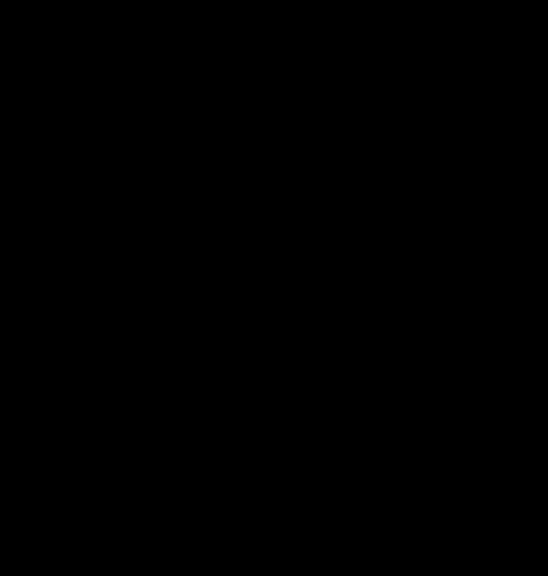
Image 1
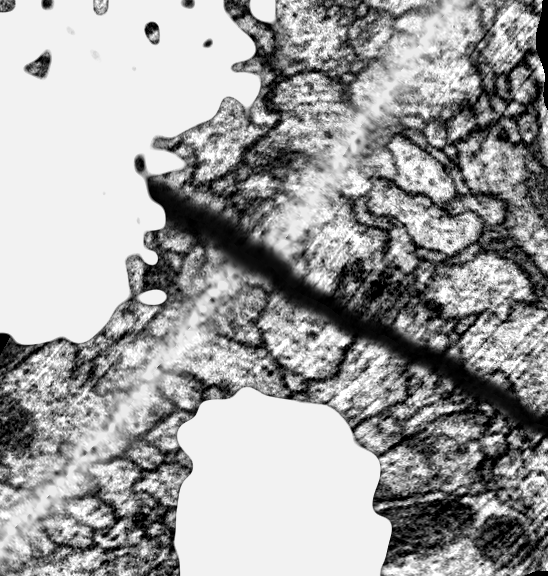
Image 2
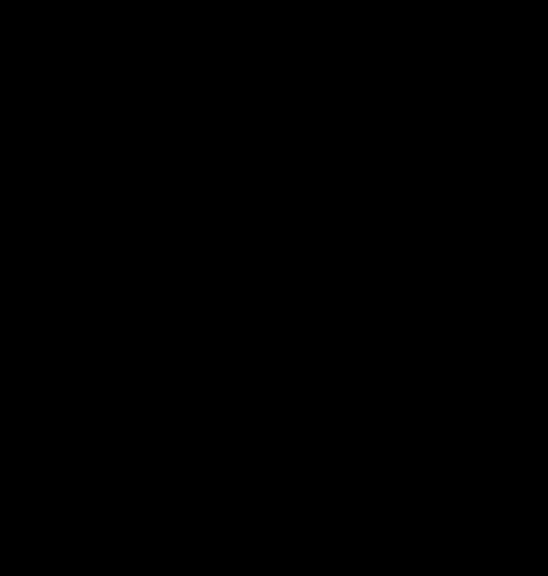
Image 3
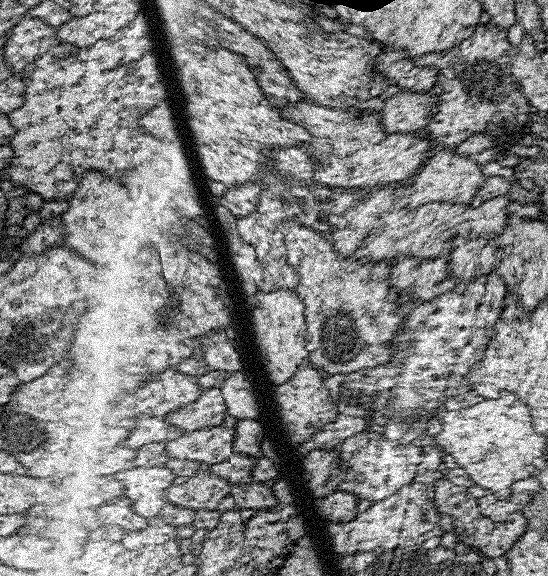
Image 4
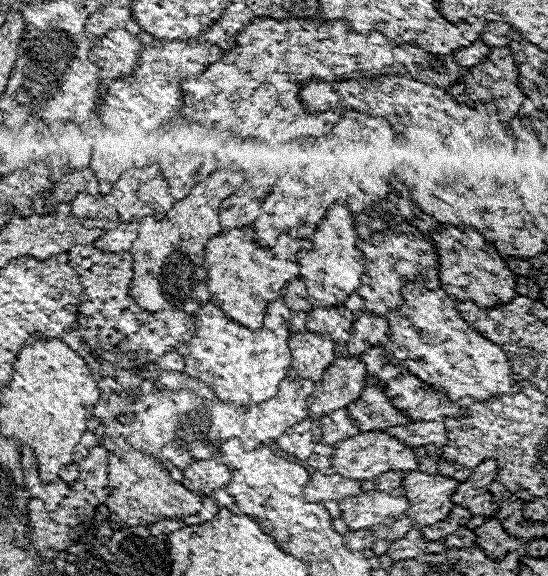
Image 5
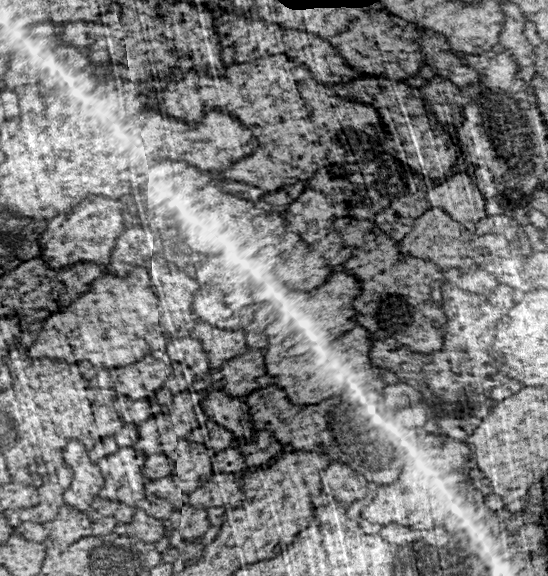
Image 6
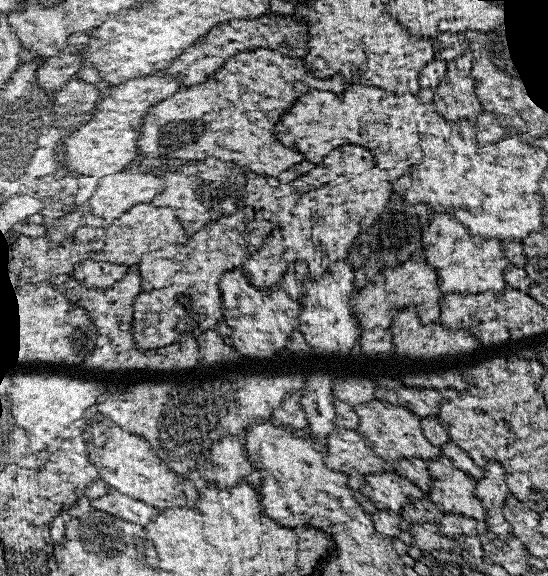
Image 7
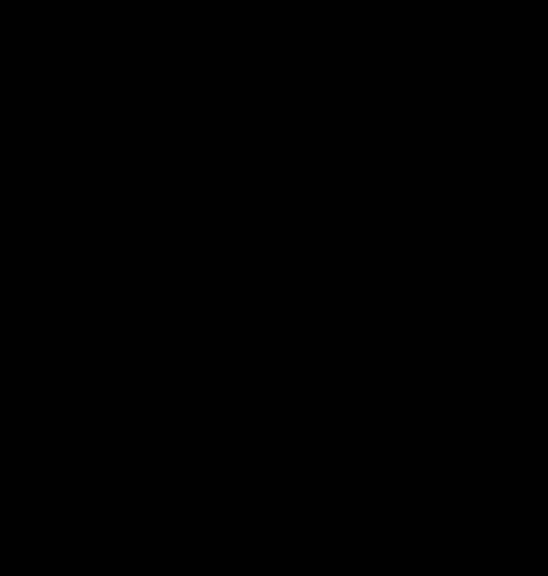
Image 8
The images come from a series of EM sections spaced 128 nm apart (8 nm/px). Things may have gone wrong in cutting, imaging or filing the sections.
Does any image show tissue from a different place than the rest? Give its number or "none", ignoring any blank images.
none

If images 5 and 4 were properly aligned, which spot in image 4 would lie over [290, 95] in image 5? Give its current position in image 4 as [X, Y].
[209, 130]

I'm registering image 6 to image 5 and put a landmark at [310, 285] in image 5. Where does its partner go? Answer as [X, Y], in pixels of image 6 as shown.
[240, 312]

